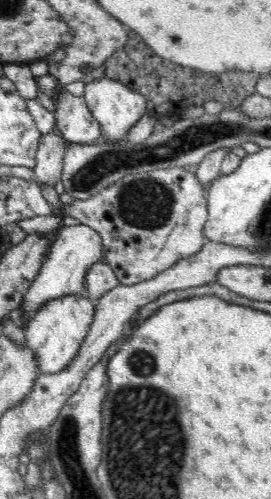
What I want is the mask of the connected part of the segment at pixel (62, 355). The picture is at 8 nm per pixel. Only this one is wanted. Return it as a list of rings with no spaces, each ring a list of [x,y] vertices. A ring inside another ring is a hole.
[[[81,294],[63,295],[62,298],[50,298],[27,319],[24,334],[28,346],[38,355],[42,373],[48,375],[62,373],[78,355],[79,347],[86,339],[90,324],[94,320],[94,300]]]

